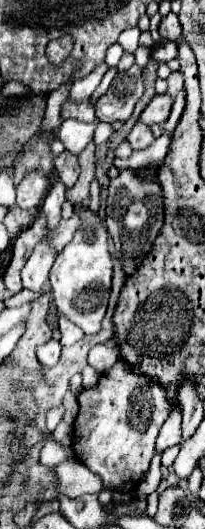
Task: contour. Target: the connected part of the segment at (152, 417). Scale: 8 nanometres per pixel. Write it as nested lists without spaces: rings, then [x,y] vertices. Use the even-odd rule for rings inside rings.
[[[117,362],[99,378],[97,388],[81,390],[79,414],[73,422],[73,450],[77,458],[103,480],[105,488],[119,492],[133,490],[149,470],[159,428],[169,412],[171,406],[159,384],[133,372],[125,362]]]

